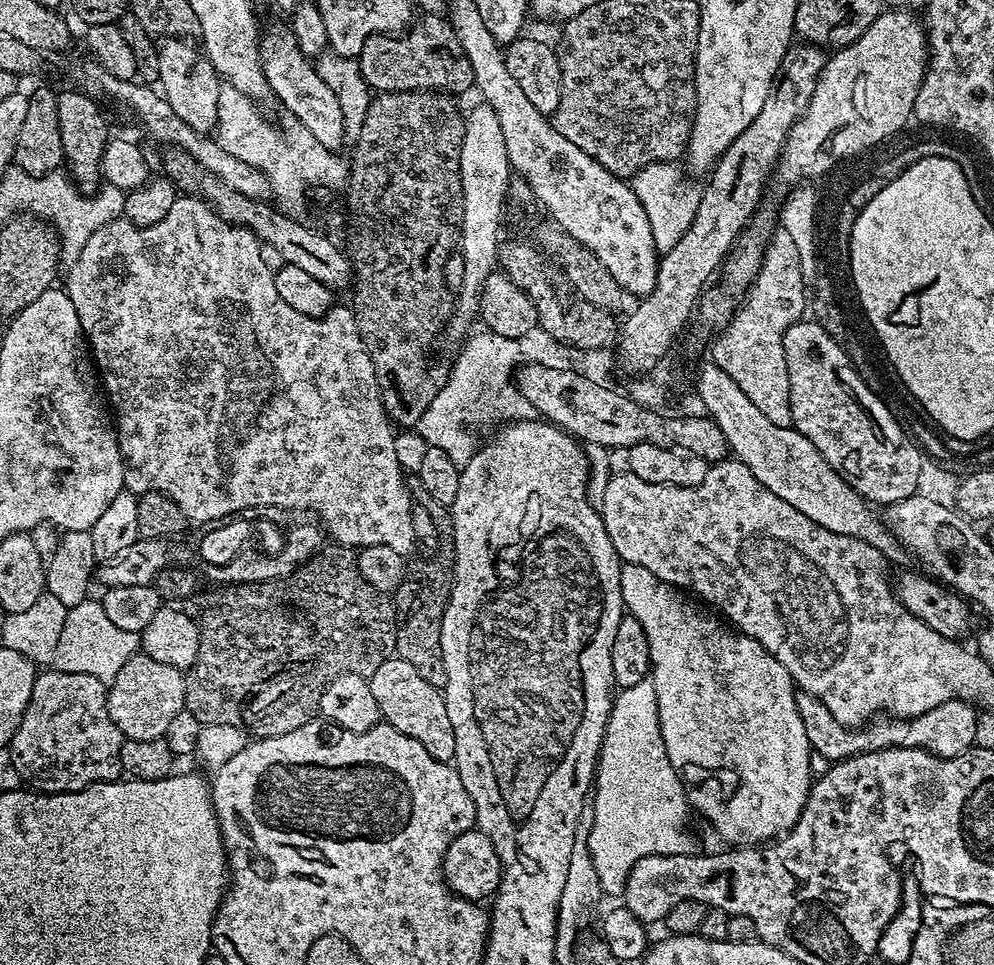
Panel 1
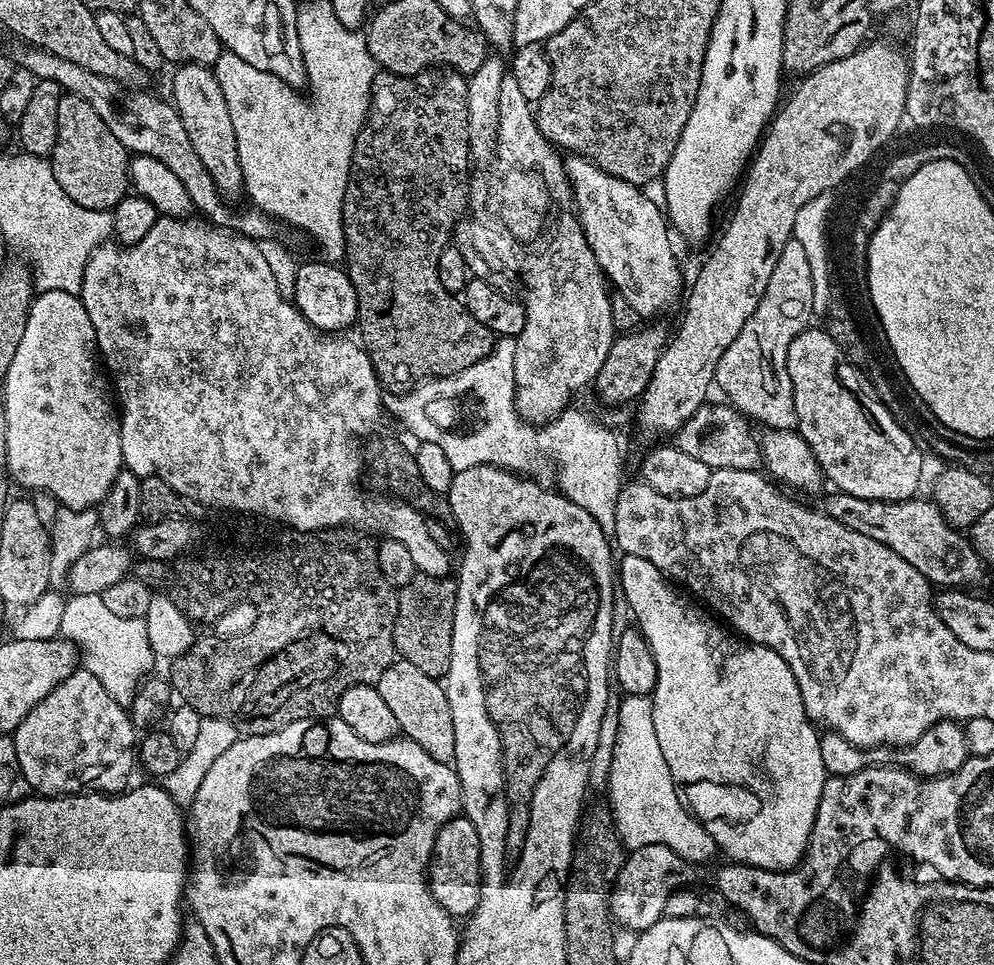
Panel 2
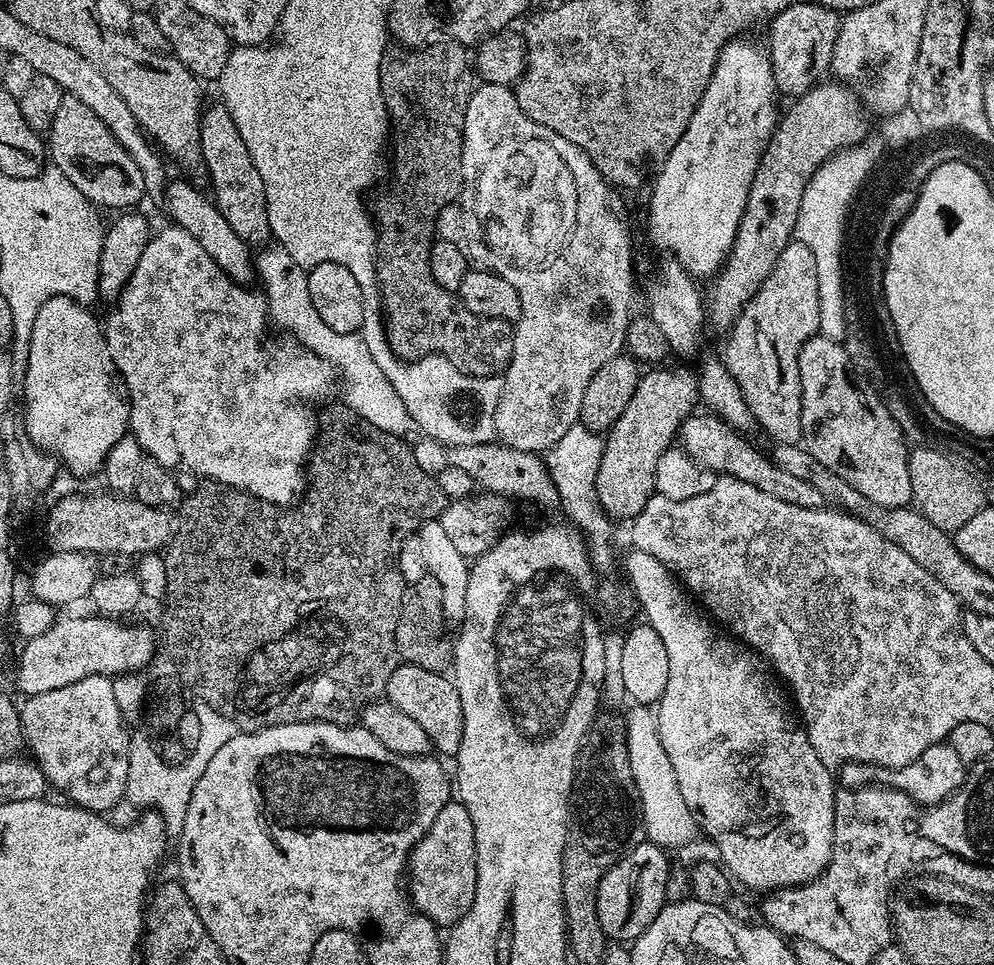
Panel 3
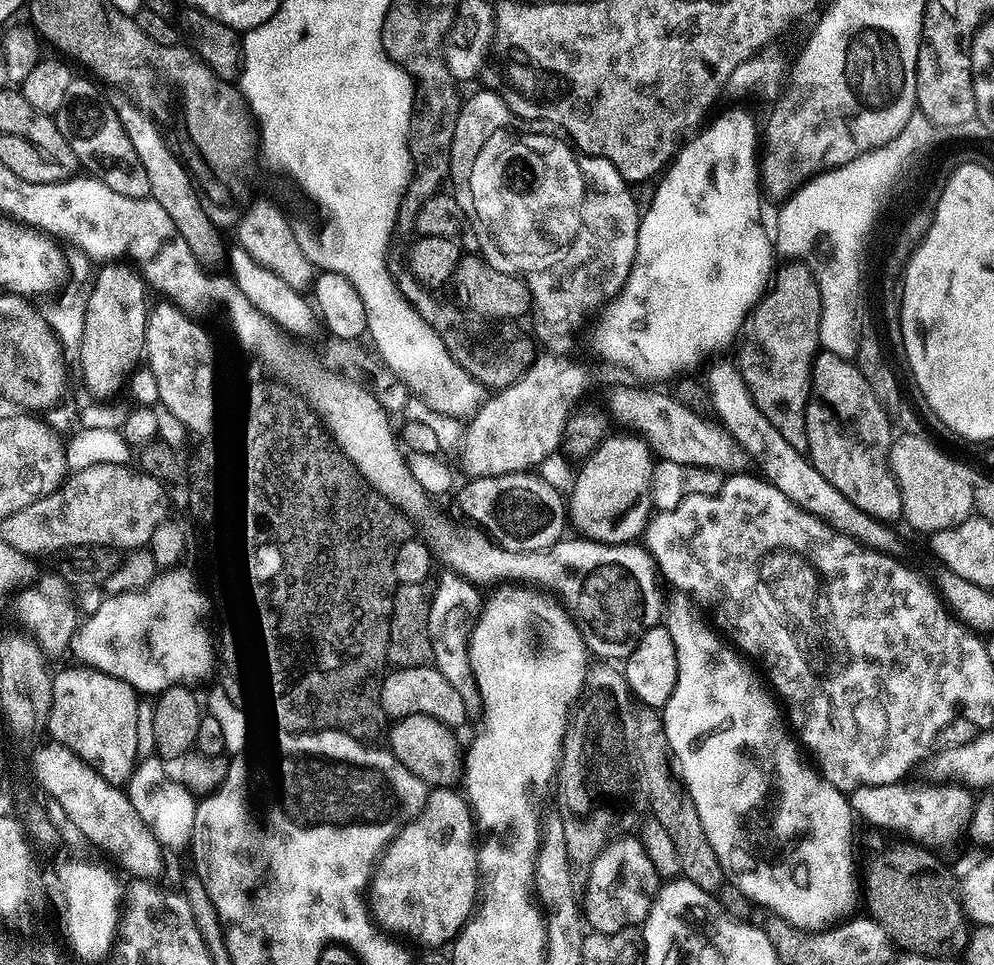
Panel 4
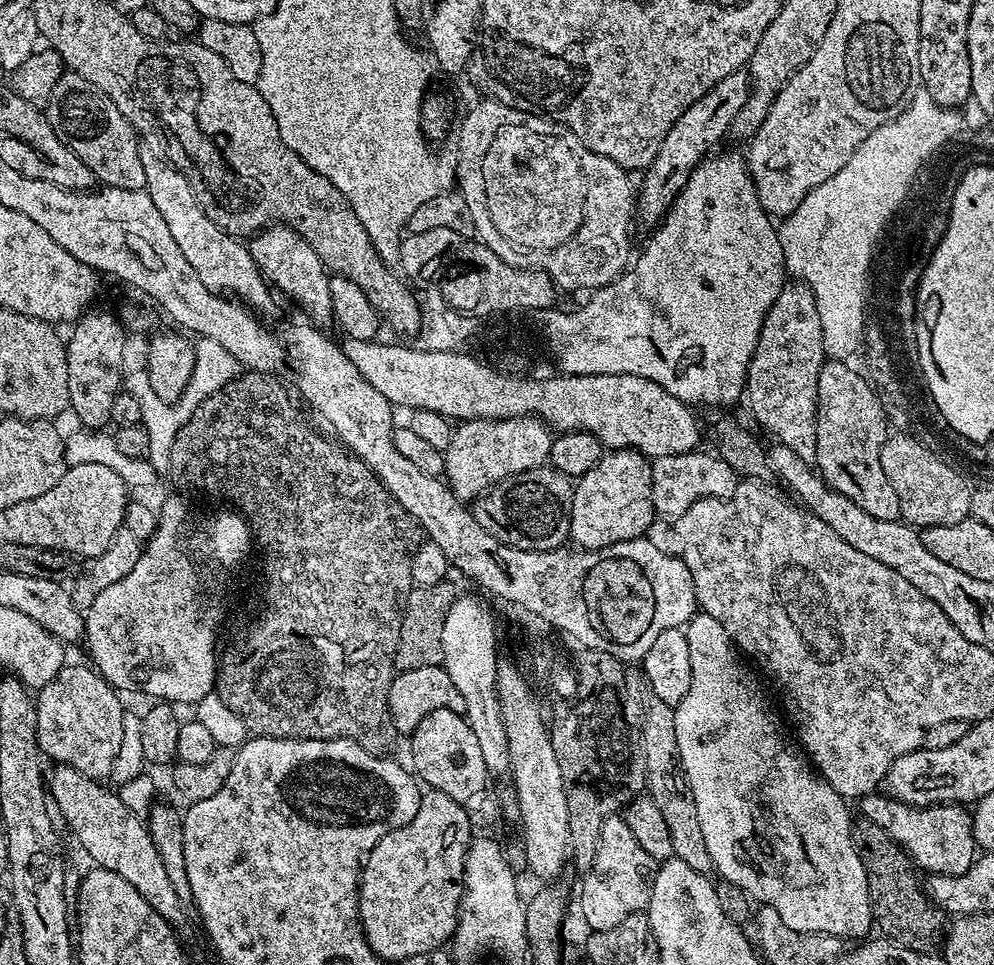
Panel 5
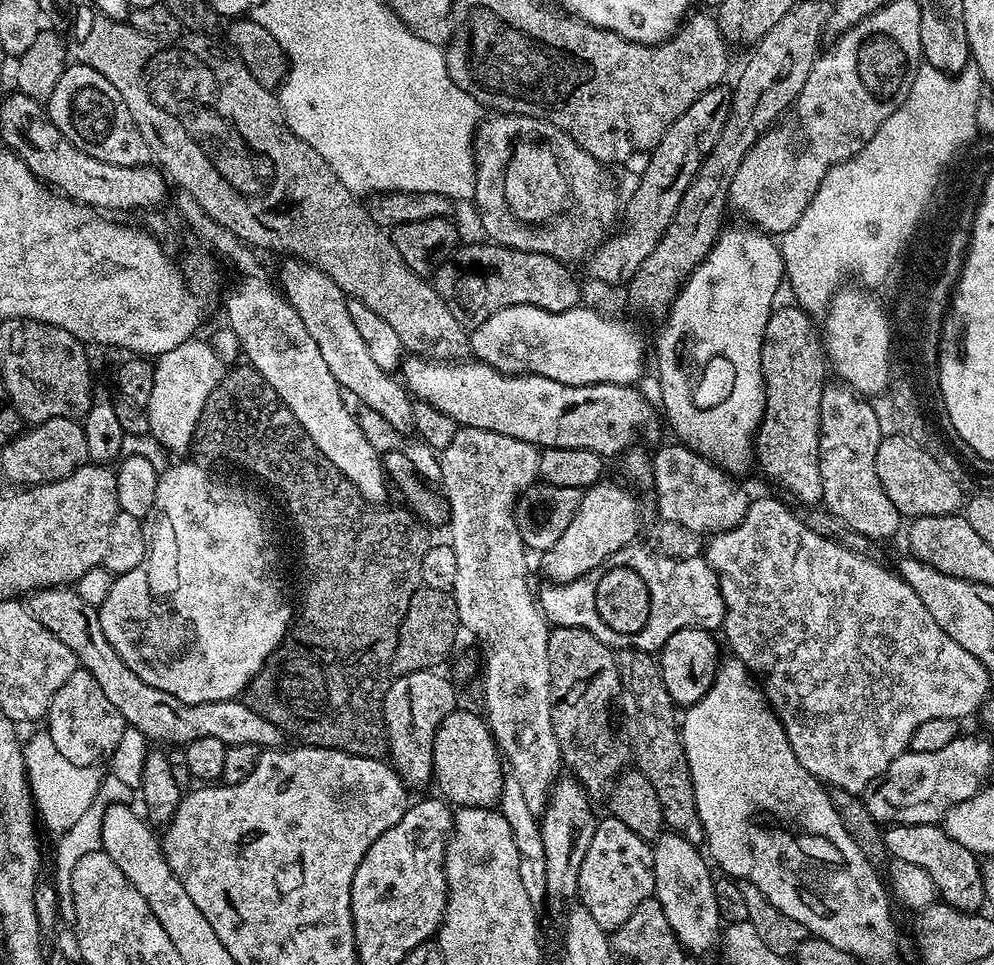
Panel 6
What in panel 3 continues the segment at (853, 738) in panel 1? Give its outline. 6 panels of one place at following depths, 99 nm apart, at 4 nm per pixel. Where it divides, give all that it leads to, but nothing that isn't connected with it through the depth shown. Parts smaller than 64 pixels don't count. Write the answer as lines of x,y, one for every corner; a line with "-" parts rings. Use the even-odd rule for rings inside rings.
947,742
930,746
914,762
901,768
883,768
877,764
841,764
838,769
840,788
862,788
875,782
896,788
921,806
943,804
944,799
960,790
966,779
966,765

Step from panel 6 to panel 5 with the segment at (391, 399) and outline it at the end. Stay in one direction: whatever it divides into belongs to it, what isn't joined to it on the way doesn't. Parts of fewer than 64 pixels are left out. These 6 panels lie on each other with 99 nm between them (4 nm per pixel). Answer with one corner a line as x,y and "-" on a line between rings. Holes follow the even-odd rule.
273,224
260,229
247,241
248,253
254,258
256,267
266,277
269,285
281,288
302,311
307,319
317,326
332,324
332,299
330,298
330,272
318,258
318,254
286,224

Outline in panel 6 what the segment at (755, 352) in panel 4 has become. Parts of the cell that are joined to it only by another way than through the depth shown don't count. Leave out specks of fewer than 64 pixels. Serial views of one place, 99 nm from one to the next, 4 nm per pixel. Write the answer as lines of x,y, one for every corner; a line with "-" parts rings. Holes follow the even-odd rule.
791,306
792,308
777,307
773,311
768,325
764,331
764,341
762,342
762,354
760,361
762,362
762,374
764,375
764,416
760,420
760,427
756,429
754,437
754,460
757,465
764,467
764,472
781,488
784,492
789,492
796,500
801,500
801,505
811,506
819,505
824,499
822,494
822,474
820,473
820,407
822,406
822,394
826,387
826,379
824,380
824,368
826,372
826,357
822,347
821,337
818,335
818,328
814,325
813,317
809,316
803,308
799,306

